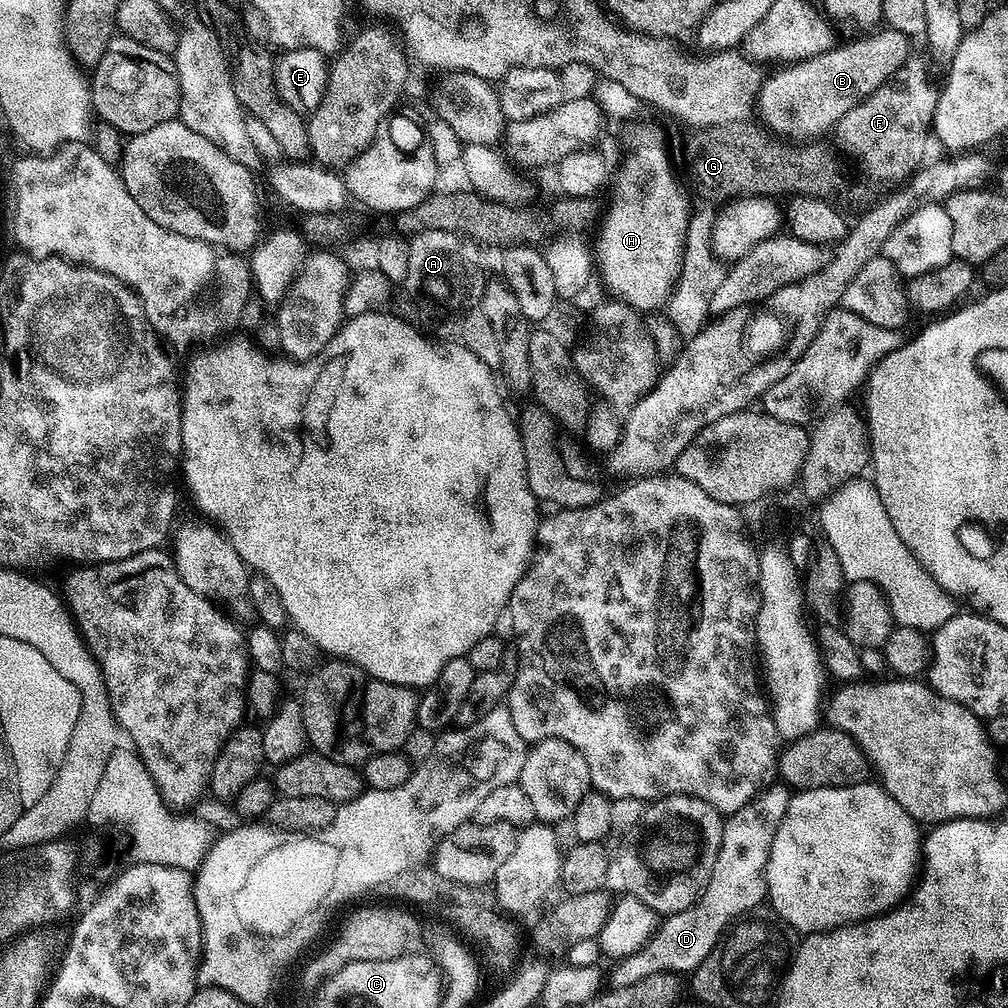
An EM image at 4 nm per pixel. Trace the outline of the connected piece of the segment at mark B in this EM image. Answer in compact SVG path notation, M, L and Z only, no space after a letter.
M884 26L857 35L849 44L837 43L809 60L777 67L776 73L761 83L754 103L755 111L760 111L759 123L784 142L815 142L827 137L847 111L874 94L906 62L908 44L909 37Z

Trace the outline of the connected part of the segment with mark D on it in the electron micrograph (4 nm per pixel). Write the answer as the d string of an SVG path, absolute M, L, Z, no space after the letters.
M772 782L725 819L718 862L714 862L714 870L700 899L686 910L661 919L656 932L638 951L613 963L613 985L640 982L648 975L659 972L695 972L700 963L716 951L717 942L736 917L765 903L768 887L764 881L764 868L768 864L774 834L778 834L778 826L788 809L789 799L788 785Z

